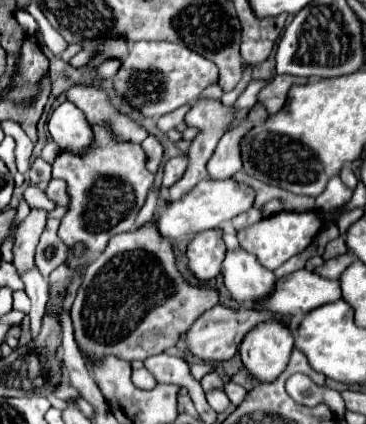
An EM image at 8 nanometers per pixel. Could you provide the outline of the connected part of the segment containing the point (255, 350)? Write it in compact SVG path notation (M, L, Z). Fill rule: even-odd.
M275 321L271 325L259 325L259 329L251 331L241 345L241 361L245 365L245 369L249 371L249 375L253 379L257 379L259 383L273 383L277 381L277 377L285 371L287 363L289 363L289 355L293 349L293 333L287 333L287 329L283 329L283 325L275 325Z

